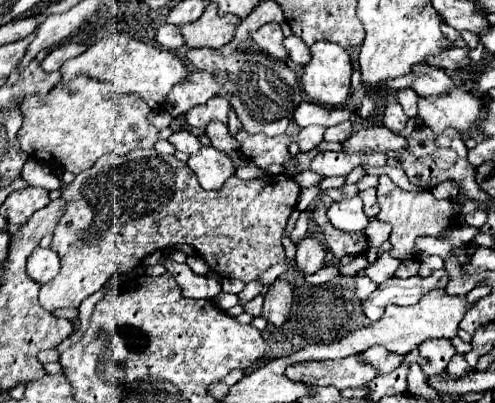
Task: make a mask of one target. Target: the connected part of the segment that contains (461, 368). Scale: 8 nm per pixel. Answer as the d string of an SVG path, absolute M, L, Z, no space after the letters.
M455 354L451 360L449 360L449 366L447 366L447 374L453 376L453 378L461 378L461 376L467 376L471 374L473 368L465 362L463 354Z

